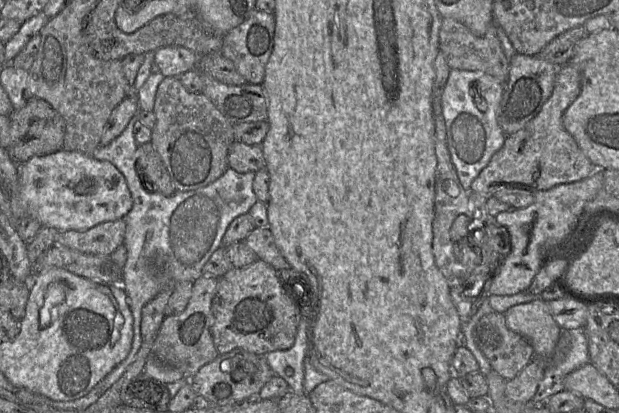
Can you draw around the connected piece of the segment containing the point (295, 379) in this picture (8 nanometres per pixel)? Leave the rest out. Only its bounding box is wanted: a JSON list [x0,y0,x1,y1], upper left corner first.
[265,314,308,393]

